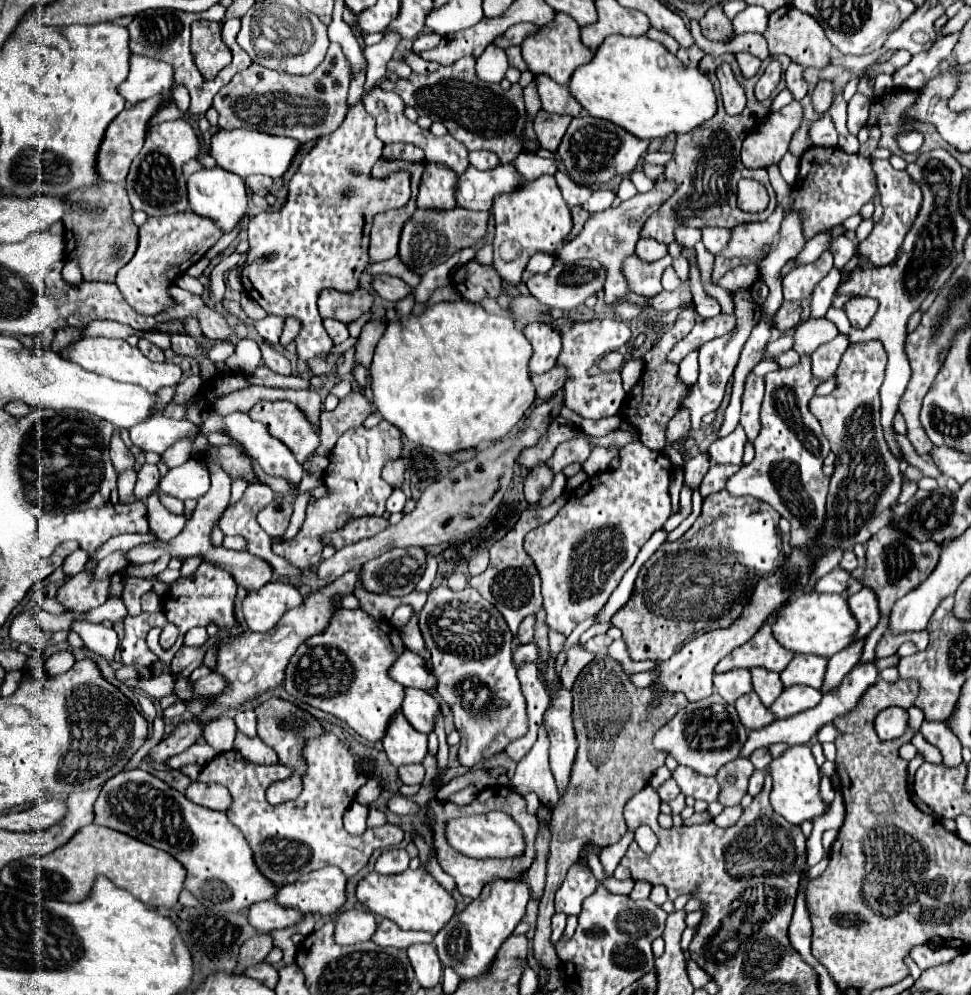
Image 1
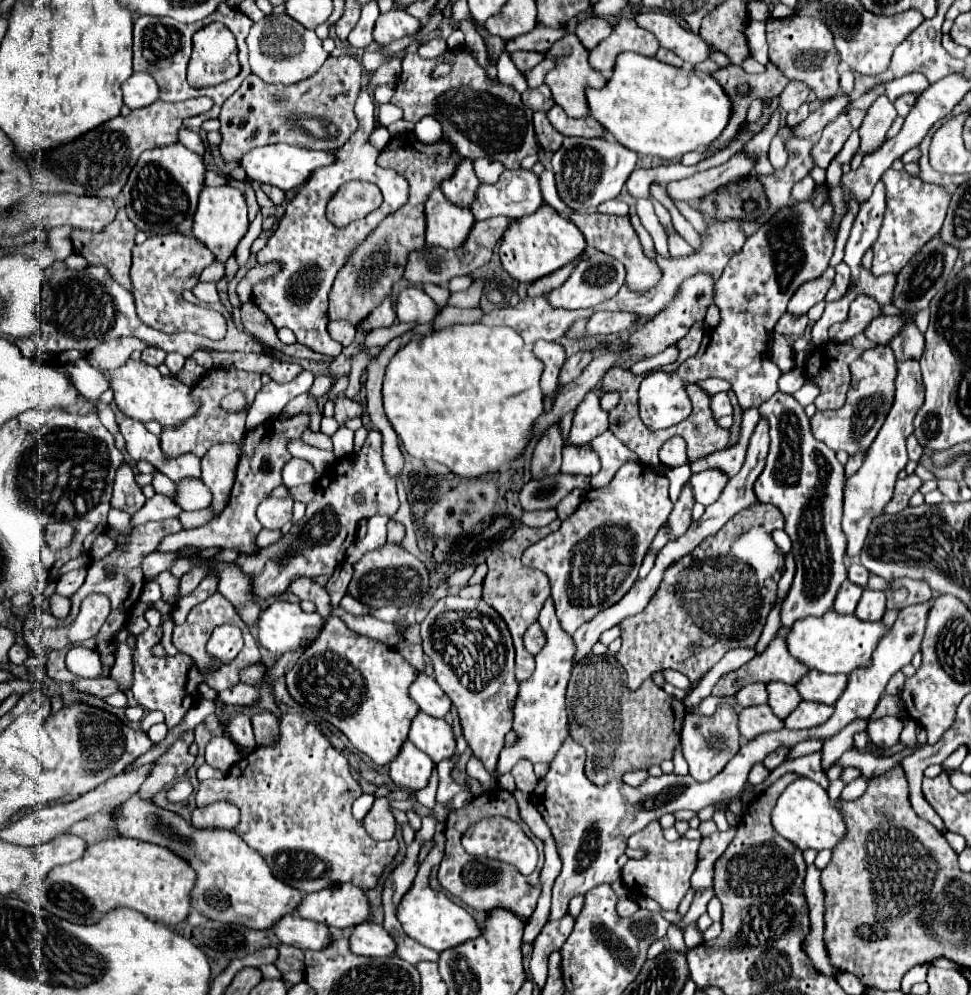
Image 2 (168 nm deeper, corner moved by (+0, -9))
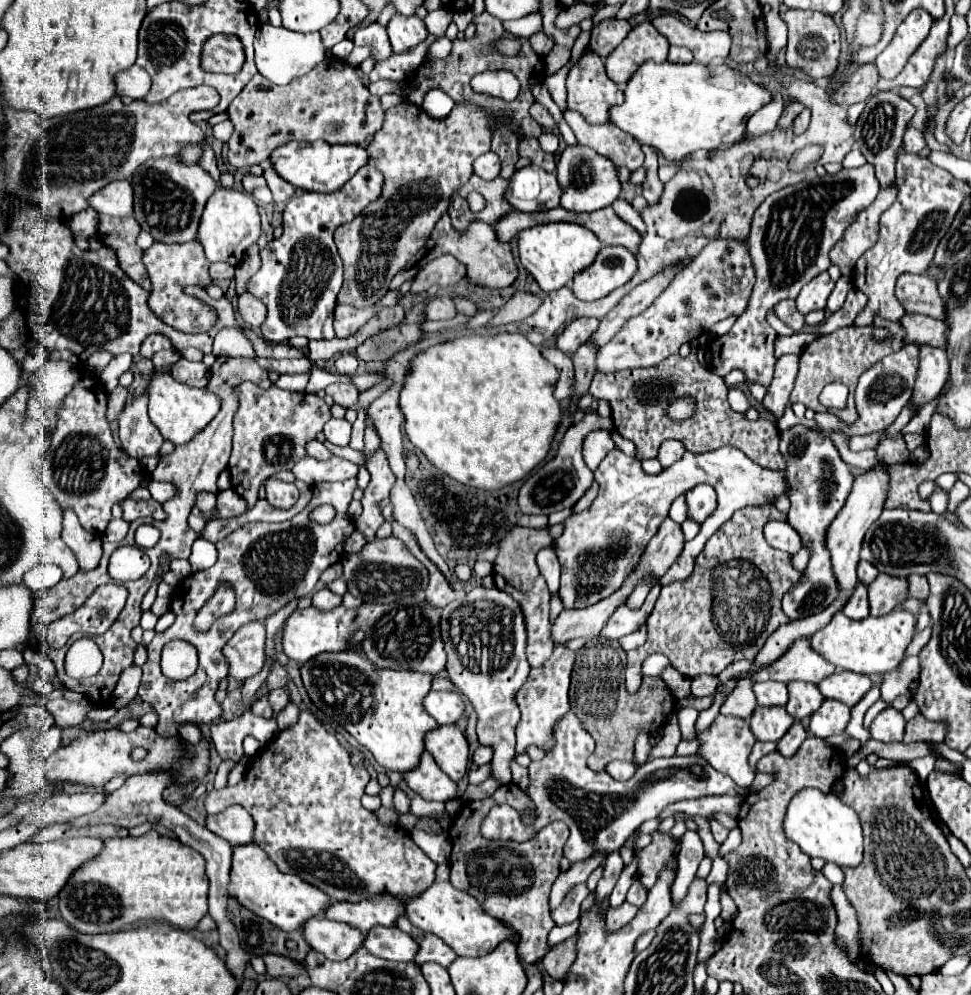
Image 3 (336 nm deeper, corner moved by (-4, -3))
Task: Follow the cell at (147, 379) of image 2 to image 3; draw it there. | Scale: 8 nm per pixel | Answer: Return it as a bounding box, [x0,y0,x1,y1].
[149,375,221,445]

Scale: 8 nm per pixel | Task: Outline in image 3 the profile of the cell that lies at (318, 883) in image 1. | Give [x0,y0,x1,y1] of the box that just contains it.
[325,895,405,933]

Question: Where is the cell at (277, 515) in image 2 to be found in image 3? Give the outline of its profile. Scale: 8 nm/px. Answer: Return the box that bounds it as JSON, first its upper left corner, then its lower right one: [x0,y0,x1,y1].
[265,477,299,509]

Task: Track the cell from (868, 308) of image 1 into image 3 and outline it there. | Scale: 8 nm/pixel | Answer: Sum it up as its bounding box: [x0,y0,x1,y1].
[901,315,947,349]

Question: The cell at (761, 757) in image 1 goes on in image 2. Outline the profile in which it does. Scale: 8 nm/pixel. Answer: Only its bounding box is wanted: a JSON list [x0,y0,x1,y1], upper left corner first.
[763,747,789,769]

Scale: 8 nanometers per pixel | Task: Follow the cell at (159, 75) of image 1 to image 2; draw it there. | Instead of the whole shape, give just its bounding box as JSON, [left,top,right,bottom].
[123,73,159,109]

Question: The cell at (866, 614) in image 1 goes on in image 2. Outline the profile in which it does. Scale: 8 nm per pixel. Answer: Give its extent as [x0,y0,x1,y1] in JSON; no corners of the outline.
[855,591,885,621]

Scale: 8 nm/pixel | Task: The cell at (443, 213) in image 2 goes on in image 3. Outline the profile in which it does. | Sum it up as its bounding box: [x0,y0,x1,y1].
[409,215,519,289]

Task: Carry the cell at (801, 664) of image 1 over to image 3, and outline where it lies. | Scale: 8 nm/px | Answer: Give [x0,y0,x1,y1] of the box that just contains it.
[817,671,873,707]

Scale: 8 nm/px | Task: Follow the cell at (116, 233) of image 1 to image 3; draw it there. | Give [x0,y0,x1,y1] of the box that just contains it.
[99,217,151,291]

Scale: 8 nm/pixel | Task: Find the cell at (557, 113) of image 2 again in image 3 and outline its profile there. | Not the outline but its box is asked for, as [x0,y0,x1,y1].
[563,109,643,171]

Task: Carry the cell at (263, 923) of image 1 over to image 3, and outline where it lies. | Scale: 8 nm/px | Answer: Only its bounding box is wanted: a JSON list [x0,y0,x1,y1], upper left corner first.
[303,917,365,961]

